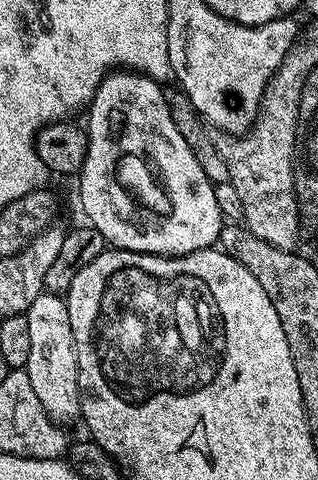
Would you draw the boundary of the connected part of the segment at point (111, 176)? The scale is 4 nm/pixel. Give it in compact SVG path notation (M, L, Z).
M117 69L105 76L101 82L101 90L95 93L95 97L89 102L87 114L87 134L89 136L89 148L85 163L81 167L79 182L81 182L81 207L85 210L88 226L93 227L99 233L103 233L106 244L123 251L138 251L144 255L190 255L196 251L208 251L221 238L223 216L219 209L219 201L215 201L215 184L203 173L203 165L191 153L191 145L183 141L183 133L179 133L175 121L171 121L171 109L167 109L165 100L166 88L156 83L151 77L142 75L140 71L132 69Z

